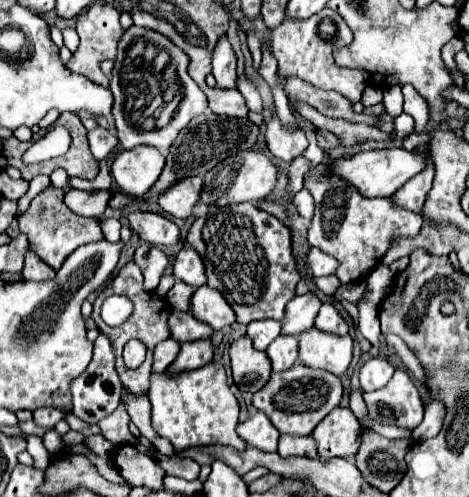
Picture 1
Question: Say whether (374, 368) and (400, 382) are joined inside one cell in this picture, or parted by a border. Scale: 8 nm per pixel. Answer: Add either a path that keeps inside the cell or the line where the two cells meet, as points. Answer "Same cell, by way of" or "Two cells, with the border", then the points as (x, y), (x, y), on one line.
Two cells, with the border (364, 392), (376, 391), (377, 389), (381, 389), (381, 387), (387, 385), (387, 383), (391, 380), (391, 377), (394, 375), (396, 369)

